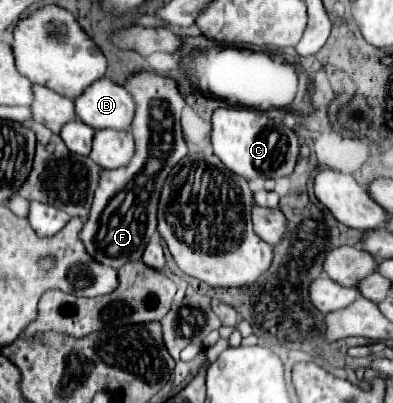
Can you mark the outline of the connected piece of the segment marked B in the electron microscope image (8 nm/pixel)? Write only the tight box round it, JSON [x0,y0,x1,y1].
[74,77,134,129]

